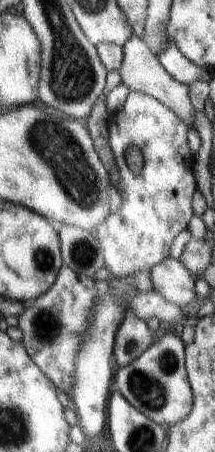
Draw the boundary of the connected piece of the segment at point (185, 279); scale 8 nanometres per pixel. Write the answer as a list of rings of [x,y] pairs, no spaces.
[[[171,256],[152,268],[154,290],[180,307],[195,304],[196,279],[180,260]]]

